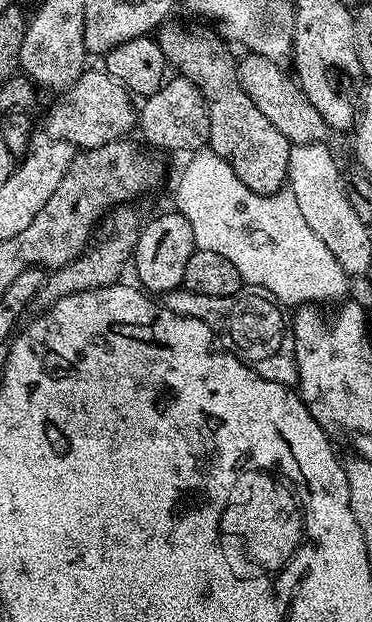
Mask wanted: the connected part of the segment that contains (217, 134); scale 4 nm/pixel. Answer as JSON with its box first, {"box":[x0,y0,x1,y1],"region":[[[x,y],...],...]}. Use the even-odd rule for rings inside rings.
{"box":[157,21,293,195],"region":[[[174,21],[164,23],[157,32],[157,38],[168,64],[174,70],[176,67],[182,78],[193,81],[205,97],[209,109],[210,150],[216,151],[253,193],[273,195],[284,190],[293,144],[281,133],[281,129],[266,119],[265,113],[261,113],[261,109],[257,109],[245,93],[239,83],[237,55],[230,51],[232,48],[222,38],[210,39]]]}

